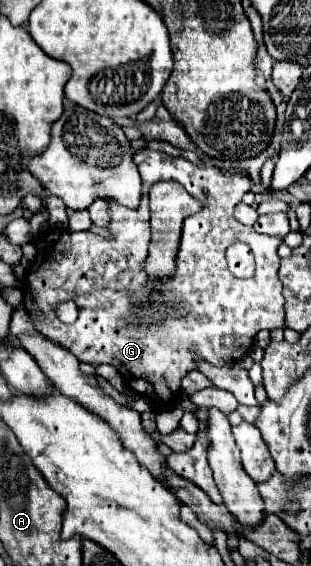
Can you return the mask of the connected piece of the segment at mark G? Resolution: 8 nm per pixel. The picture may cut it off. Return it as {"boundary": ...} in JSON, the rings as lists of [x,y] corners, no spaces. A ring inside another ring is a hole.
{"boundary":[[[144,148],[140,152],[134,154],[134,164],[138,166],[138,172],[142,176],[142,198],[140,198],[140,206],[138,208],[126,208],[114,200],[106,200],[106,206],[108,206],[108,214],[112,216],[110,224],[106,226],[110,230],[110,238],[102,238],[102,236],[96,236],[92,232],[70,232],[70,230],[60,230],[60,228],[48,228],[34,244],[36,244],[36,260],[34,264],[28,268],[28,274],[26,274],[26,282],[24,282],[24,306],[30,314],[30,318],[34,320],[34,326],[38,328],[40,334],[44,334],[48,340],[60,344],[62,348],[66,348],[70,354],[74,354],[80,362],[86,362],[90,366],[100,366],[100,364],[112,364],[124,378],[124,384],[128,386],[128,390],[134,390],[142,396],[146,396],[156,408],[164,408],[164,404],[174,404],[180,396],[180,380],[182,376],[188,372],[188,370],[194,370],[196,366],[192,366],[192,358],[194,356],[200,356],[204,358],[206,362],[212,362],[212,366],[224,366],[224,364],[230,364],[230,362],[236,362],[240,360],[242,356],[246,356],[252,348],[252,342],[254,342],[254,336],[258,334],[258,330],[274,330],[274,328],[284,328],[284,296],[282,296],[282,282],[278,280],[278,246],[284,242],[284,238],[280,236],[268,236],[268,234],[260,234],[256,232],[252,226],[244,226],[240,224],[236,218],[234,218],[234,210],[236,204],[240,203],[242,197],[251,190],[250,180],[246,176],[244,170],[218,170],[214,166],[210,168],[198,168],[194,166],[192,162],[188,162],[186,158],[174,158],[174,156],[168,156],[166,152],[158,152],[158,150],[150,150],[150,148]],[[158,180],[176,180],[180,182],[184,188],[188,188],[188,192],[198,200],[202,202],[202,210],[192,214],[188,220],[184,220],[184,226],[182,226],[182,240],[180,240],[180,250],[178,250],[178,260],[176,260],[176,274],[172,278],[166,278],[166,280],[150,280],[146,278],[144,270],[142,270],[142,262],[146,258],[146,252],[148,252],[148,242],[150,242],[150,222],[148,222],[148,190],[154,182]],[[234,242],[246,242],[250,248],[252,248],[252,254],[256,258],[256,272],[252,278],[246,278],[246,280],[240,280],[236,276],[230,274],[230,270],[226,268],[226,258],[224,258],[224,252],[226,252],[226,246],[234,244]],[[74,298],[76,306],[78,306],[78,320],[74,324],[64,324],[60,322],[60,318],[56,316],[56,304],[64,304],[66,300]]]}

